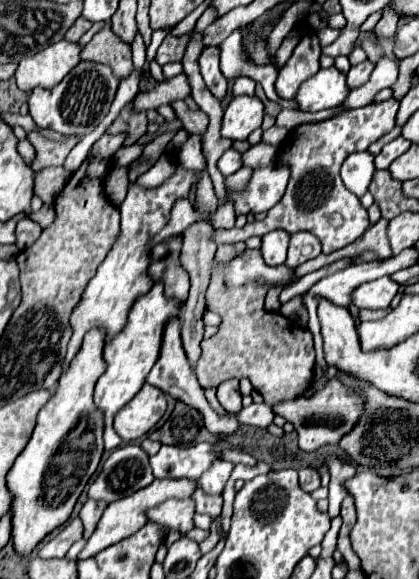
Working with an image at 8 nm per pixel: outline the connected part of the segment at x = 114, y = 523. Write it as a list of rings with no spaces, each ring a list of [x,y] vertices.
[[[156,478],[150,486],[138,490],[138,492],[134,492],[134,494],[122,498],[122,500],[116,500],[116,502],[108,504],[108,508],[104,510],[94,534],[90,536],[90,540],[86,542],[86,546],[84,546],[84,550],[80,552],[78,558],[90,558],[96,552],[100,552],[102,548],[108,548],[108,546],[128,538],[128,536],[132,536],[134,532],[138,532],[148,522],[146,510],[150,510],[150,508],[154,508],[154,506],[158,506],[158,504],[170,500],[170,498],[178,498],[178,500],[190,498],[194,490],[196,490],[196,482],[194,480],[158,480]]]

